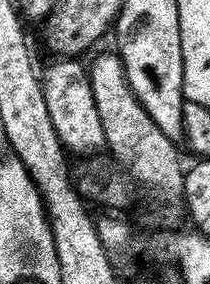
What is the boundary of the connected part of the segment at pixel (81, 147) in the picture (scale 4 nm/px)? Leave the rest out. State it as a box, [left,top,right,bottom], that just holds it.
[41,57,106,156]

